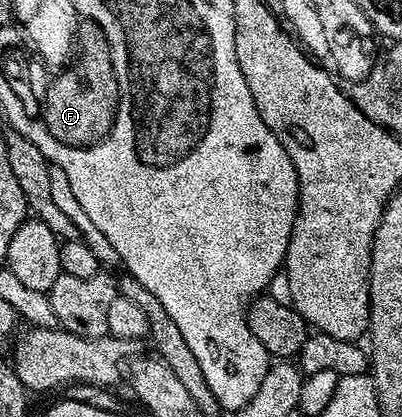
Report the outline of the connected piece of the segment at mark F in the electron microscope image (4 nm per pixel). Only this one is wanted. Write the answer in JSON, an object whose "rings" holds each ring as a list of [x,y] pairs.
{"rings":[[[82,19],[76,28],[75,43],[72,62],[45,87],[40,119],[55,141],[70,148],[88,148],[110,132],[113,121],[109,116],[115,116],[120,95],[104,31],[91,20]]]}

